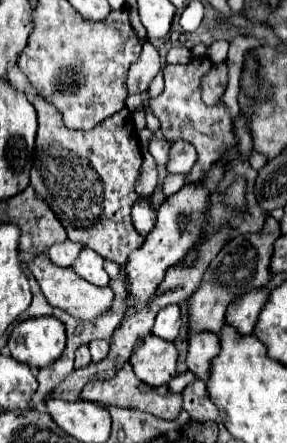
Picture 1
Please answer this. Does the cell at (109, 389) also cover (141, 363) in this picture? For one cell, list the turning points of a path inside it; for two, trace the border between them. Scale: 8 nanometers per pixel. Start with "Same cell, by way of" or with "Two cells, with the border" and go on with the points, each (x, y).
Two cells, with the border (128, 363), (131, 364), (138, 380), (141, 380), (144, 384), (148, 384), (152, 388), (167, 385)

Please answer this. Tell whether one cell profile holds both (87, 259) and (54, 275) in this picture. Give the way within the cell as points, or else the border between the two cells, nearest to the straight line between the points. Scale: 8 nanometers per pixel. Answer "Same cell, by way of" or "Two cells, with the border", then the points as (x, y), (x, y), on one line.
Two cells, with the border (70, 267), (80, 278), (87, 280), (90, 284), (95, 284), (99, 287), (108, 286)

